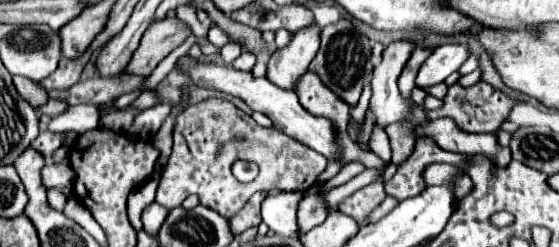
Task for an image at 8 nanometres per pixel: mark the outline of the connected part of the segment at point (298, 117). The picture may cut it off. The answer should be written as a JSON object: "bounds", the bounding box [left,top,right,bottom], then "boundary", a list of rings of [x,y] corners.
{"bounds":[177,55,343,161],"boundary":[[[189,55],[181,57],[177,61],[177,67],[187,69],[189,75],[191,75],[191,81],[195,85],[199,85],[199,87],[217,89],[221,93],[227,93],[227,95],[243,99],[253,111],[265,113],[273,121],[273,127],[277,127],[281,133],[301,141],[303,145],[311,147],[313,151],[325,155],[325,159],[329,159],[329,161],[343,161],[343,149],[337,143],[337,125],[331,119],[317,117],[317,115],[311,115],[309,111],[305,111],[293,91],[275,87],[267,77],[253,77],[251,73],[237,71],[233,67],[227,67],[227,65],[213,65],[213,63],[211,65],[203,65],[203,63],[195,61]]]}

